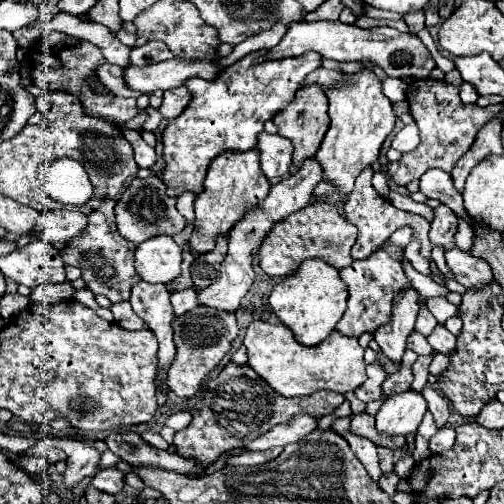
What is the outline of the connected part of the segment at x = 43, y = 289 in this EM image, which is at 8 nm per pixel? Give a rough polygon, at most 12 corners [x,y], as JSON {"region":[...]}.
{"region":[[43,284],[33,288],[29,302],[55,304],[71,300],[75,288]]}

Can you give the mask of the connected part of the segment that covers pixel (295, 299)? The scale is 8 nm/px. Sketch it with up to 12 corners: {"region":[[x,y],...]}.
{"region":[[321,258],[273,288],[269,306],[299,344],[317,346],[347,310]]}

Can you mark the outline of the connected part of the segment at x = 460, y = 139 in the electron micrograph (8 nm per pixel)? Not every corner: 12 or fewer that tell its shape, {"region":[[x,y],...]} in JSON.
{"region":[[431,78],[407,88],[421,142],[389,176],[451,172],[501,106],[463,104]]}

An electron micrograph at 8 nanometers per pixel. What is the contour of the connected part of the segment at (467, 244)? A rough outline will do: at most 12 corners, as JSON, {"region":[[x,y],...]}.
{"region":[[459,218],[457,246],[461,250],[471,250],[473,230]]}

